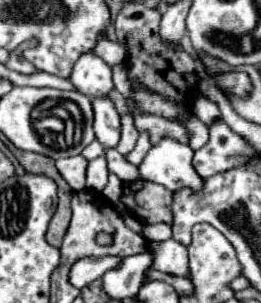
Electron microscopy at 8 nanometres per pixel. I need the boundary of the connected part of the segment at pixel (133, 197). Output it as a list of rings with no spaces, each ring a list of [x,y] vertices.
[[[126,182],[120,202],[144,224],[172,224],[172,192],[152,182]]]

